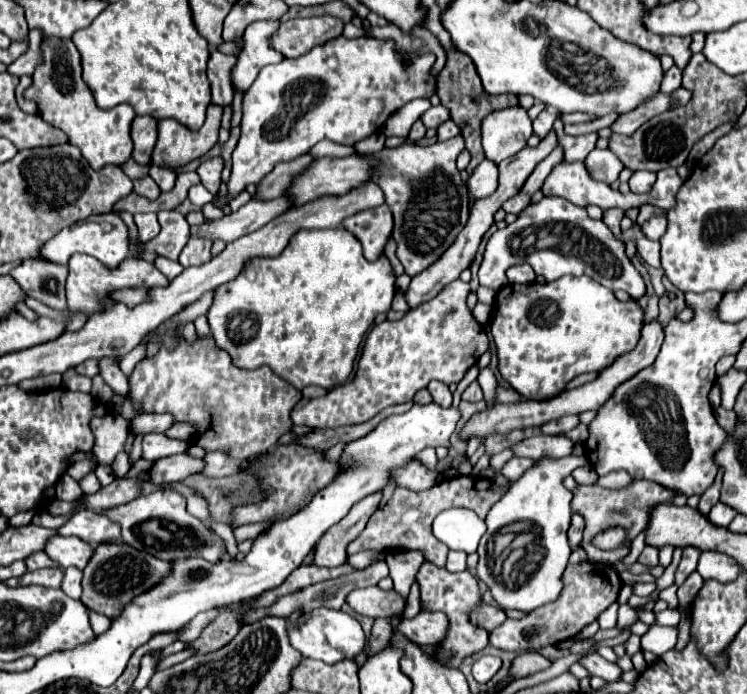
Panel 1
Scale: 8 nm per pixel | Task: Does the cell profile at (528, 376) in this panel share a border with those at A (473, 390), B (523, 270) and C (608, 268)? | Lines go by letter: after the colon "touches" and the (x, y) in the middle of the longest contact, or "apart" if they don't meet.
A: apart
B: touches (520, 283)
C: touches (584, 275)

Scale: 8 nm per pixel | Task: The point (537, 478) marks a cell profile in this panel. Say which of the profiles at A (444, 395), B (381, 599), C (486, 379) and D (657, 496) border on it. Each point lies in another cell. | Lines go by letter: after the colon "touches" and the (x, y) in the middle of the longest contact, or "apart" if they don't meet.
A: apart
B: apart
C: apart
D: touches (571, 503)

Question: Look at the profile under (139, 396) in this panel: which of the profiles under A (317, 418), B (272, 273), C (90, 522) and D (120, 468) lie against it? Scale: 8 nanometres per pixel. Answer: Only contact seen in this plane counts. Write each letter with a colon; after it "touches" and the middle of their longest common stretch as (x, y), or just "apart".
A: touches (292, 410)
B: touches (252, 368)
C: apart
D: apart

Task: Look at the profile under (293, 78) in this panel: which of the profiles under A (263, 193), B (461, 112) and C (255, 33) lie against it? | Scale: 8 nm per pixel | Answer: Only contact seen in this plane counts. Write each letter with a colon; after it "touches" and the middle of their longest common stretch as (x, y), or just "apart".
A: touches (281, 162)
B: touches (435, 84)
C: touches (260, 71)

